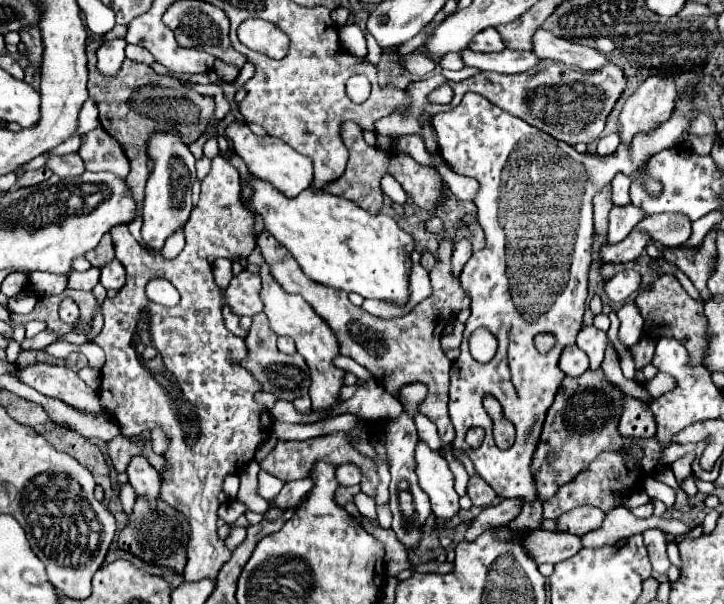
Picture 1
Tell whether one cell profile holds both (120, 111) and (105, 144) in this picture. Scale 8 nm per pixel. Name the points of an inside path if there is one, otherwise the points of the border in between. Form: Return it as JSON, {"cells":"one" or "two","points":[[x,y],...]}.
{"cells":"two","points":[[100,126],[103,126],[107,133],[119,142],[129,160],[130,173],[125,180]]}

